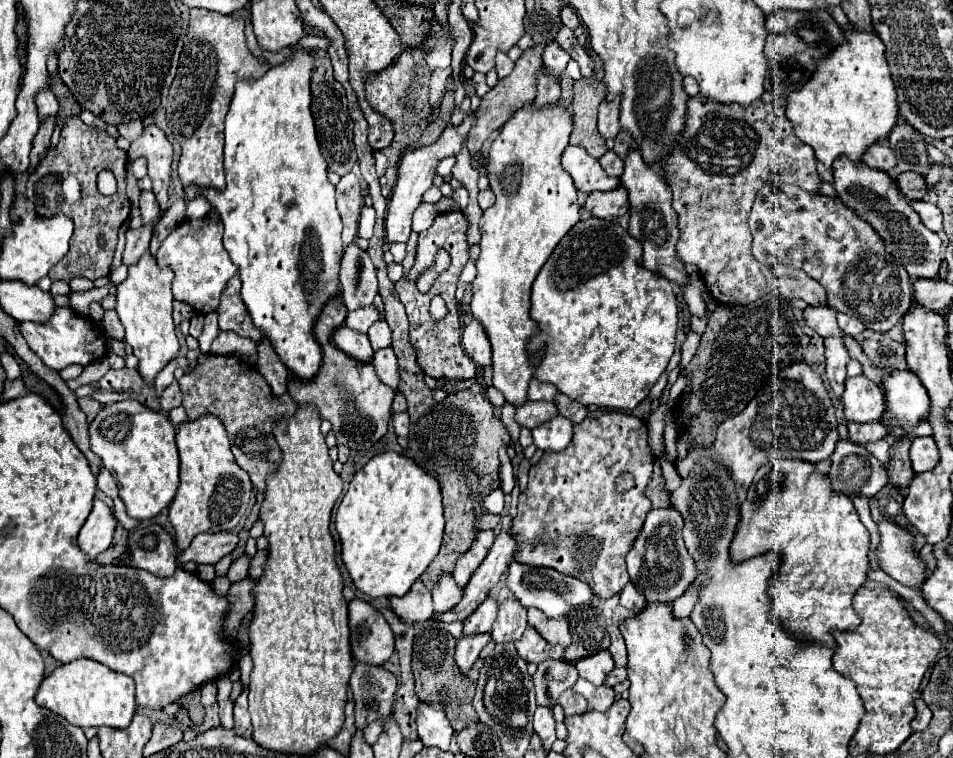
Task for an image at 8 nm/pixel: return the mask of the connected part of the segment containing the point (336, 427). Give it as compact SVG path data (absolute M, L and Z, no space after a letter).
M336 296L336 300L328 300L324 312L320 312L320 320L316 320L316 340L320 340L324 364L320 366L320 372L316 372L316 380L308 380L308 384L296 380L294 376L288 376L288 392L296 404L318 406L320 418L332 424L332 432L338 444L344 444L356 452L364 452L370 450L388 430L394 390L380 382L370 362L358 362L354 358L348 358L346 352L332 344L332 332L344 324L346 314L348 310L344 308L340 296Z

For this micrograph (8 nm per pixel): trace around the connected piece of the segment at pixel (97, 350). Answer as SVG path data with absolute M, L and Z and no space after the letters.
M56 306L54 316L50 316L50 320L44 324L20 322L20 332L26 338L30 350L34 350L52 370L62 370L70 364L88 366L108 354L106 342L102 344L100 328L90 318L84 318L82 314L74 312L70 306Z

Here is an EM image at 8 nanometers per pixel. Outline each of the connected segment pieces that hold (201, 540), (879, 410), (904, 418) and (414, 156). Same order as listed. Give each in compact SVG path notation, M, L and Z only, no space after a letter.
M234 532L200 533L192 540L192 544L190 544L184 552L178 554L178 562L182 564L182 562L194 560L196 564L212 564L212 566L214 566L214 564L220 562L224 556L232 554L232 550L236 548L236 544L238 544L238 536L236 536Z
M864 374L848 376L842 394L844 414L850 422L874 422L884 414L884 392Z
M910 370L894 372L884 380L886 386L886 414L882 420L890 426L900 426L902 430L910 430L920 420L928 416L928 392L920 378L916 378Z
M468 114L462 126L458 126L458 128L448 126L444 130L444 134L434 144L404 150L404 154L400 156L400 164L398 164L398 182L392 190L390 200L388 200L388 212L386 212L386 222L384 222L388 243L406 243L408 241L410 232L412 232L412 214L418 208L418 204L422 202L422 194L432 186L434 170L436 170L438 162L446 156L454 156L462 148L462 142L464 142L464 138L466 138L466 134L468 134L474 120L476 120L476 114Z

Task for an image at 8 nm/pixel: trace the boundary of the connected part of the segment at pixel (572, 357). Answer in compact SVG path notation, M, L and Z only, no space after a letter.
M586 218L580 220L576 226L572 226L572 230L560 240L560 244L554 248L554 252L550 254L548 262L542 266L540 274L536 276L534 284L532 284L532 308L530 308L530 318L538 324L538 334L530 338L528 344L528 354L534 356L544 348L544 354L540 356L538 364L534 366L534 378L538 378L540 382L550 382L558 388L558 392L570 396L572 400L590 406L604 406L604 408L614 408L614 410L632 410L636 408L650 392L650 388L656 384L656 380L660 378L660 374L666 370L670 358L675 351L676 331L678 326L678 305L674 290L670 280L666 280L664 276L644 268L642 264L642 244L632 238L620 224L612 222L612 220L600 220L600 218Z

